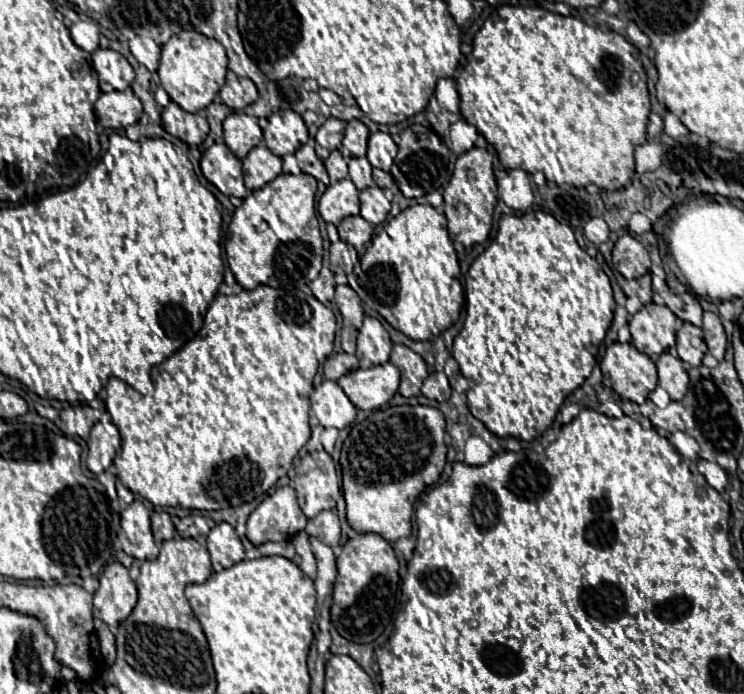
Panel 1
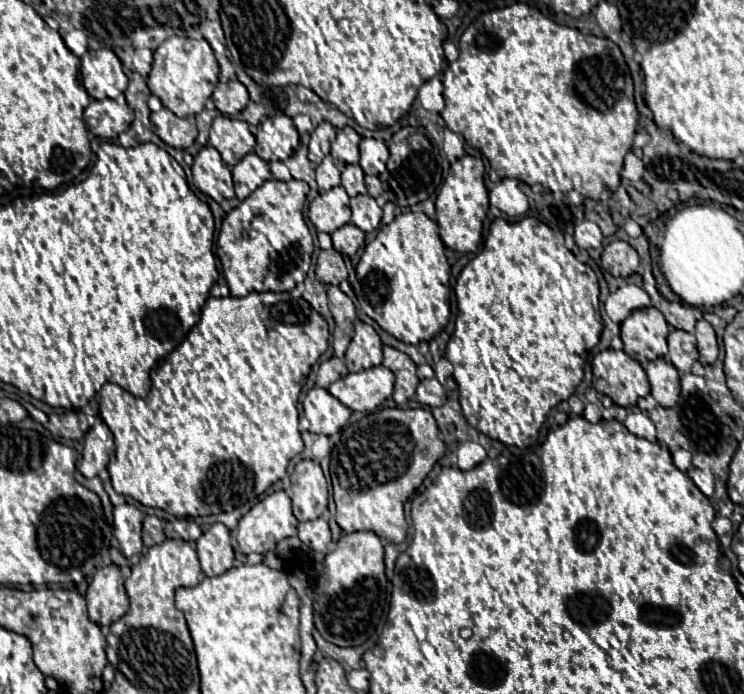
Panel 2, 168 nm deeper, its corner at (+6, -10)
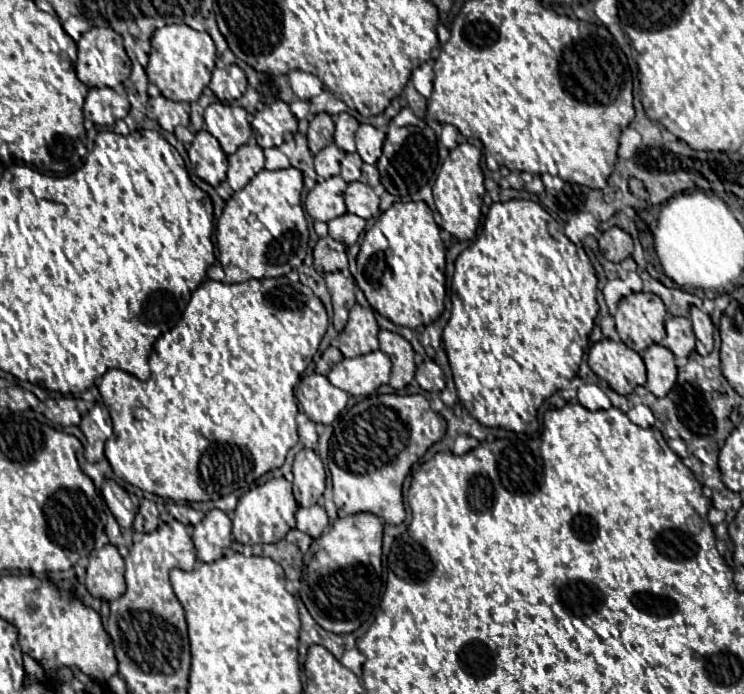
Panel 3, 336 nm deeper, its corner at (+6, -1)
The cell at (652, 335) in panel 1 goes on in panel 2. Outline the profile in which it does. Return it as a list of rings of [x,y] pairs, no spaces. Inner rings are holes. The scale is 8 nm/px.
[[[649,306],[635,310],[621,324],[623,350],[637,362],[649,362],[667,354],[667,334],[669,324],[665,316]]]

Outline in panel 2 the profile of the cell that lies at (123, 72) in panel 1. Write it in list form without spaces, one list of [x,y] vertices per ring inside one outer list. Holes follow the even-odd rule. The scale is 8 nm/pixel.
[[[111,48],[87,50],[81,58],[83,86],[93,99],[116,99],[127,88],[127,76],[123,74],[121,60]]]

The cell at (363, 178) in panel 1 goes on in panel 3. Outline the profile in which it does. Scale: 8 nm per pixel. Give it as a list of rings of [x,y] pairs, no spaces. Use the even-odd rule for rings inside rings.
[[[345,153],[343,161],[341,161],[341,177],[351,183],[351,181],[359,181],[361,179],[361,157],[357,153]]]

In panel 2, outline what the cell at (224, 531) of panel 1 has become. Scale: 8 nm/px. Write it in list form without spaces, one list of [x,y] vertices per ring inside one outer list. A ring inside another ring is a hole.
[[[213,524],[205,530],[197,540],[197,556],[207,576],[219,576],[233,568],[235,554],[229,542],[229,530],[223,524]]]

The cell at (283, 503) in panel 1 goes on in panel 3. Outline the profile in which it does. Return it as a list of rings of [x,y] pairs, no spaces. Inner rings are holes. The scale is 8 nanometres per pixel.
[[[285,477],[269,479],[263,485],[257,485],[255,489],[239,497],[233,517],[233,537],[243,545],[277,543],[287,535],[289,529],[295,527],[295,511],[297,503],[291,493],[291,483]]]

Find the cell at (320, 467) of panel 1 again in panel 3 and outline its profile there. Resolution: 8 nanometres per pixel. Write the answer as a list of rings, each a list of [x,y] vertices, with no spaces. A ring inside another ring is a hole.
[[[301,449],[293,463],[293,495],[301,507],[311,507],[325,491],[325,469],[313,449]]]

